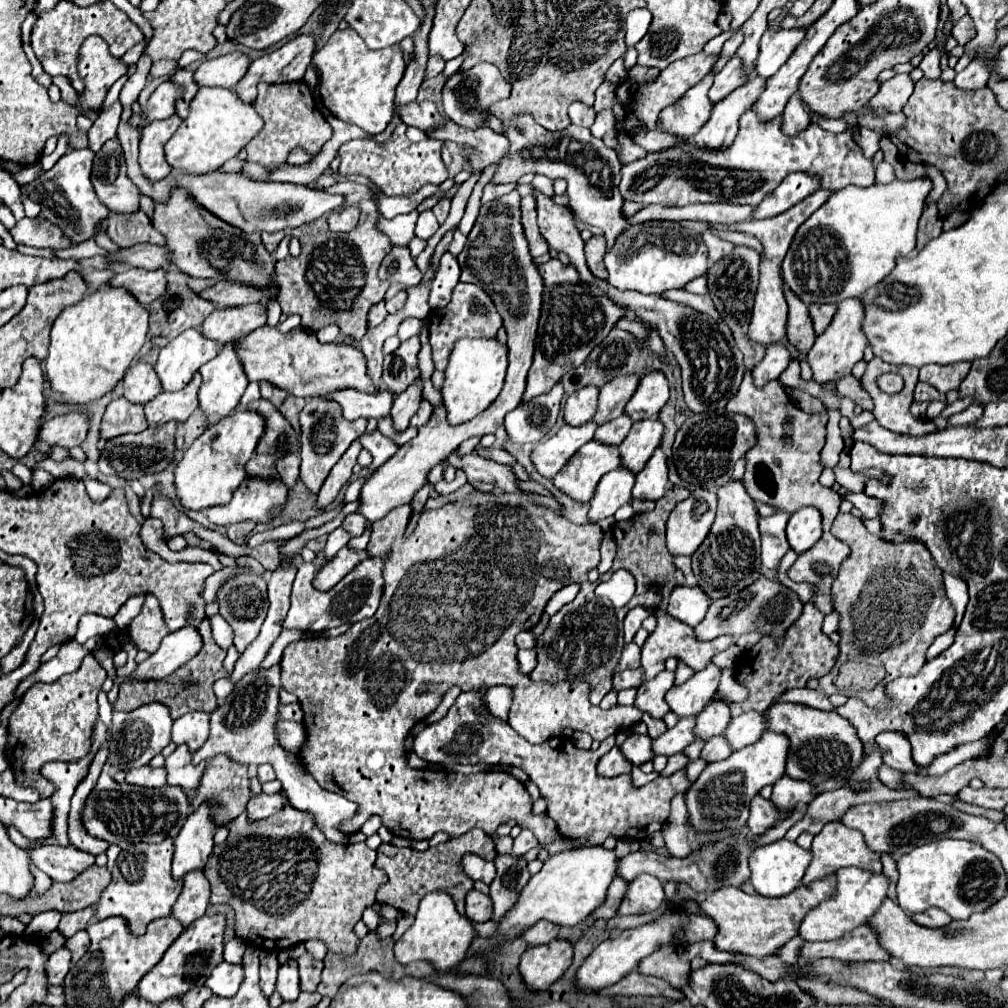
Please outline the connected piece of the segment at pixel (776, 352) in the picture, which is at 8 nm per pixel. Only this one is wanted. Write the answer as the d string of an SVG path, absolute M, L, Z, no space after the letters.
M772 344L766 348L766 356L762 358L762 362L758 362L756 366L752 366L752 380L756 388L762 388L764 384L768 384L770 380L776 380L786 366L790 364L792 356L788 352L788 348L780 346L780 344Z

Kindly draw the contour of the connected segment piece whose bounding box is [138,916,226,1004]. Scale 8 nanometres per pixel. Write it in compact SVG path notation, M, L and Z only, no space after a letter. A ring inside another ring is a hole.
M202 916L192 926L188 926L188 930L182 932L182 936L170 946L164 958L140 980L138 996L150 1004L162 1004L170 998L180 998L194 986L202 986L208 974L222 962L224 924L224 916Z

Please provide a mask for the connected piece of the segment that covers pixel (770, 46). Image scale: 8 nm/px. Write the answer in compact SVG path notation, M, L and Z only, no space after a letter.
M772 26L766 30L766 34L760 40L760 54L756 60L756 76L770 78L774 72L780 70L780 66L790 58L792 50L800 44L804 38L804 30L772 30Z

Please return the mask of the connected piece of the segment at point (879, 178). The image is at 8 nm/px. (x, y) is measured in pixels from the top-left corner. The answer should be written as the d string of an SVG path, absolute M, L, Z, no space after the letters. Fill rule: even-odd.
M880 162L878 168L876 168L876 182L878 182L878 184L888 184L888 182L892 182L892 180L896 180L892 164Z

